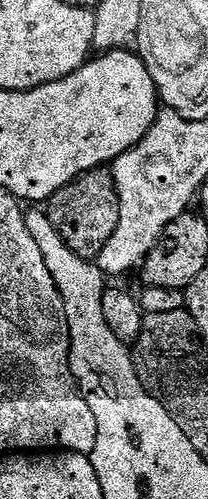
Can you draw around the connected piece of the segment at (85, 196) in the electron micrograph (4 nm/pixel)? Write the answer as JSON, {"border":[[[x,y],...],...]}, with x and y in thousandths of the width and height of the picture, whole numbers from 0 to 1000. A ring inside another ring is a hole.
{"border":[[[519,335],[462,337],[361,357],[303,381],[226,403],[236,443],[284,461],[284,477],[409,521],[462,523],[466,513],[534,485],[553,453],[572,453],[572,381]]]}

